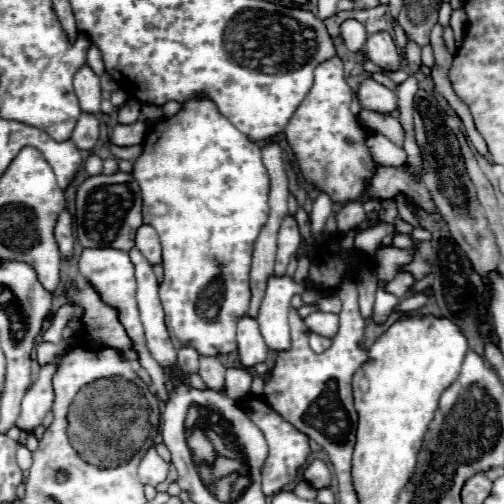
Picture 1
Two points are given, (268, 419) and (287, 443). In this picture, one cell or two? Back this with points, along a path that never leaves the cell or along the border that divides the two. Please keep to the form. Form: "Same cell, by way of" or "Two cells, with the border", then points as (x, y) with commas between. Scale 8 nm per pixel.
Same cell, by way of (274, 435)

